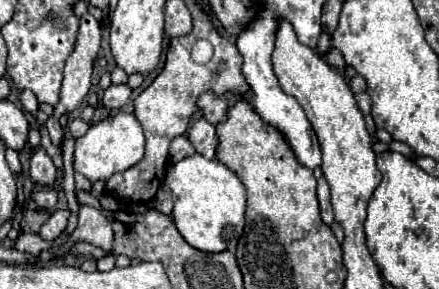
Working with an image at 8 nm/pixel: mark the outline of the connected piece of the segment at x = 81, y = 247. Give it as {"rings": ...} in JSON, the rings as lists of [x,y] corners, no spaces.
{"rings":[[[77,242],[69,252],[79,254],[79,256],[93,256],[93,258],[97,258],[97,260],[107,256],[107,252],[105,252],[105,250],[101,250],[101,248],[97,248],[97,246],[93,246],[93,244],[85,244],[85,242]]]}

